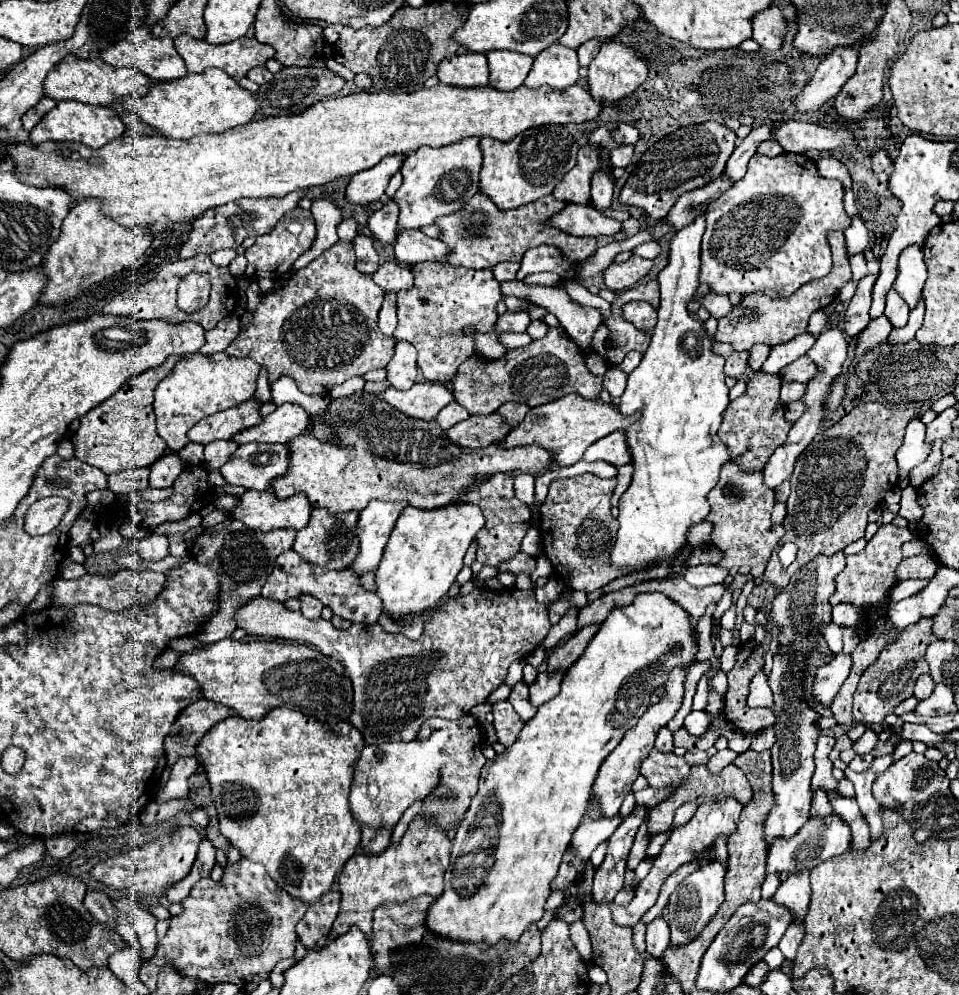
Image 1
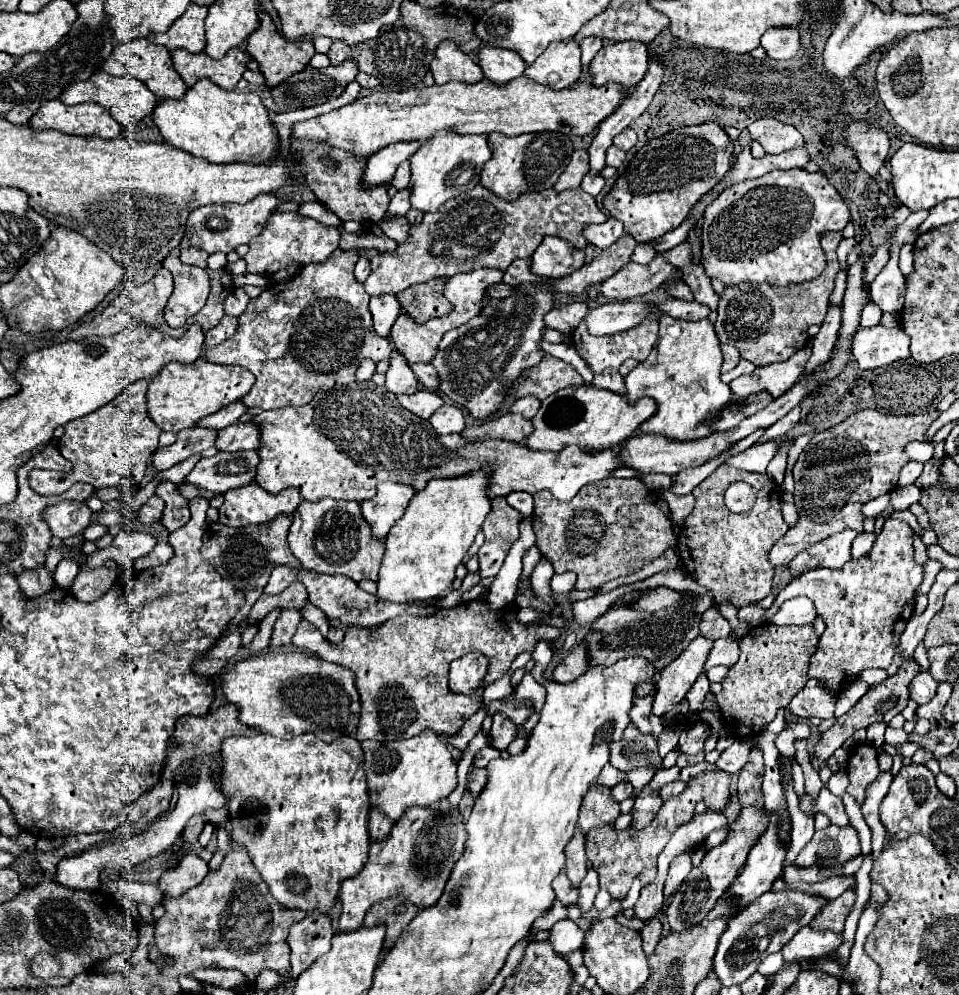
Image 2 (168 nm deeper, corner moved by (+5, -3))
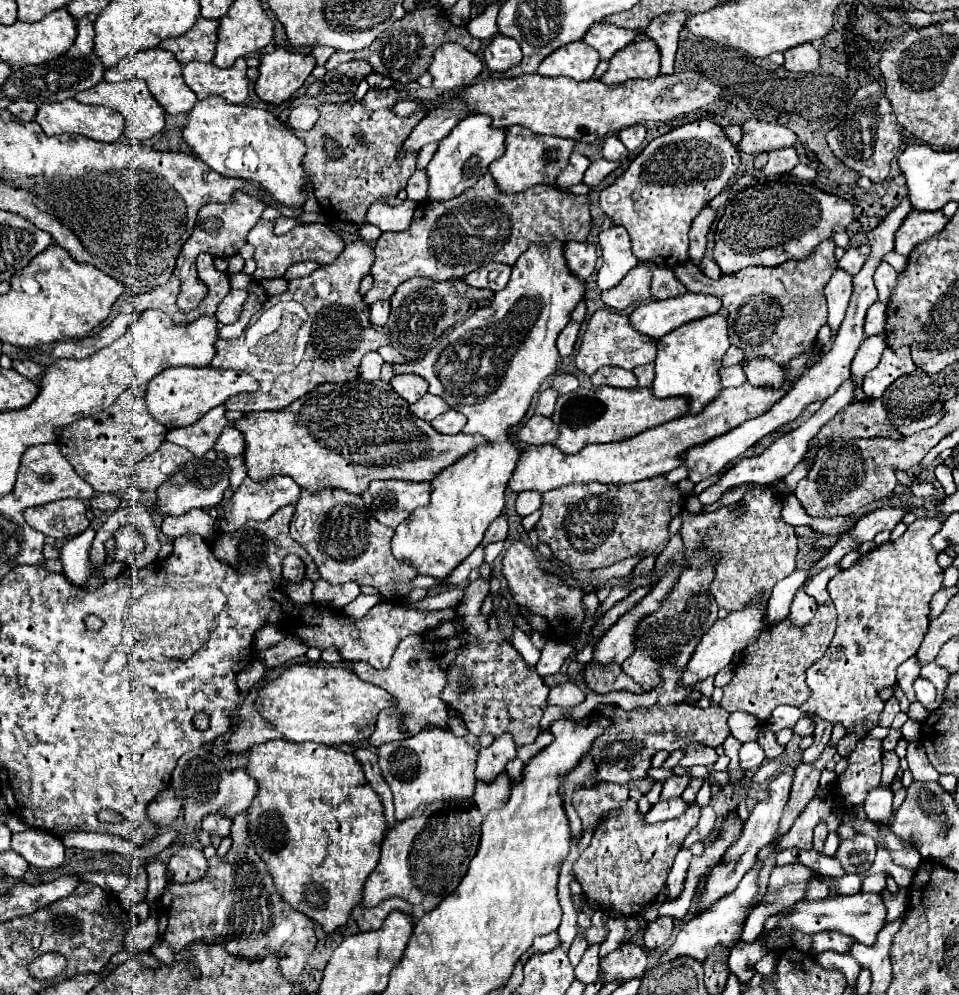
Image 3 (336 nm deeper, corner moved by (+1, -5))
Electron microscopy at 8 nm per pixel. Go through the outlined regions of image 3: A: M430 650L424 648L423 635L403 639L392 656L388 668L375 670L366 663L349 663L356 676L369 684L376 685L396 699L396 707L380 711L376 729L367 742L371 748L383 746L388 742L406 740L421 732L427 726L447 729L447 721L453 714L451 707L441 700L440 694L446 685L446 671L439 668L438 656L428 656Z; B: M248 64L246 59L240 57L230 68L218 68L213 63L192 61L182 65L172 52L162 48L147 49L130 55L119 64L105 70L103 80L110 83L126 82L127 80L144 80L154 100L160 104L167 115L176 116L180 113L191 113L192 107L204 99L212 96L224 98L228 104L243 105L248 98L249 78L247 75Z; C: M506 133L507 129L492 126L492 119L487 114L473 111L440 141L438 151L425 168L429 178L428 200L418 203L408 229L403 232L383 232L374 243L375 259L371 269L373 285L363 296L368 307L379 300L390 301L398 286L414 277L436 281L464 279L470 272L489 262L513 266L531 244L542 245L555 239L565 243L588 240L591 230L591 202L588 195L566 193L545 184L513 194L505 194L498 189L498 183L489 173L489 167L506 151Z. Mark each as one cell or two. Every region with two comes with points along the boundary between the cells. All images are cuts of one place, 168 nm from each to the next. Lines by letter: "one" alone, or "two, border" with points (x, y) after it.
A: one
B: two, border (183, 65), (181, 69), (182, 77), (187, 87), (198, 100)
C: two, border (488, 172), (458, 195), (445, 200), (428, 200)

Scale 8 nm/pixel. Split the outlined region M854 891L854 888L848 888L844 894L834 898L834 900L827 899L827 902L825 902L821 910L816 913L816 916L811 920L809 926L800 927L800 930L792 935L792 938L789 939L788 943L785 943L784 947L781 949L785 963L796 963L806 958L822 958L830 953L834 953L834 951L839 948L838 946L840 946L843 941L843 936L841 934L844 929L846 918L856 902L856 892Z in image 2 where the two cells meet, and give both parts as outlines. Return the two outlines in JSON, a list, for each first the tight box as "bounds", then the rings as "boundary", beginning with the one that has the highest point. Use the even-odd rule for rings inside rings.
[{"bounds":[809,888,856,935],"boundary":[[[848,888],[844,894],[834,900],[827,899],[827,902],[809,923],[809,928],[827,930],[841,935],[848,913],[851,912],[850,910],[856,902],[856,892],[854,891],[854,888]]]},{"bounds":[781,926,843,963],"boundary":[[[809,926],[800,927],[781,949],[785,963],[800,962],[809,958],[822,958],[839,948],[843,936],[827,930],[814,930]]]}]

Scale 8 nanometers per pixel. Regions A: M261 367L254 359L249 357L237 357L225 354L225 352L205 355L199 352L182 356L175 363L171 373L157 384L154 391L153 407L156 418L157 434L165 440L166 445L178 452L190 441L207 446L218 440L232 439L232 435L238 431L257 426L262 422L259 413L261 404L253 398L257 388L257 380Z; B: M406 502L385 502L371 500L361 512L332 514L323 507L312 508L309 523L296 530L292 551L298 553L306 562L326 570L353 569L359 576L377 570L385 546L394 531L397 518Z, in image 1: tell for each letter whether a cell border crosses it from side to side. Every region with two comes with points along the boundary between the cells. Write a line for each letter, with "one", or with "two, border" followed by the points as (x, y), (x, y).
A: two, border (252, 398), (202, 418), (187, 432), (189, 441)
B: two, border (359, 512), (356, 521), (357, 555), (349, 565), (350, 567)

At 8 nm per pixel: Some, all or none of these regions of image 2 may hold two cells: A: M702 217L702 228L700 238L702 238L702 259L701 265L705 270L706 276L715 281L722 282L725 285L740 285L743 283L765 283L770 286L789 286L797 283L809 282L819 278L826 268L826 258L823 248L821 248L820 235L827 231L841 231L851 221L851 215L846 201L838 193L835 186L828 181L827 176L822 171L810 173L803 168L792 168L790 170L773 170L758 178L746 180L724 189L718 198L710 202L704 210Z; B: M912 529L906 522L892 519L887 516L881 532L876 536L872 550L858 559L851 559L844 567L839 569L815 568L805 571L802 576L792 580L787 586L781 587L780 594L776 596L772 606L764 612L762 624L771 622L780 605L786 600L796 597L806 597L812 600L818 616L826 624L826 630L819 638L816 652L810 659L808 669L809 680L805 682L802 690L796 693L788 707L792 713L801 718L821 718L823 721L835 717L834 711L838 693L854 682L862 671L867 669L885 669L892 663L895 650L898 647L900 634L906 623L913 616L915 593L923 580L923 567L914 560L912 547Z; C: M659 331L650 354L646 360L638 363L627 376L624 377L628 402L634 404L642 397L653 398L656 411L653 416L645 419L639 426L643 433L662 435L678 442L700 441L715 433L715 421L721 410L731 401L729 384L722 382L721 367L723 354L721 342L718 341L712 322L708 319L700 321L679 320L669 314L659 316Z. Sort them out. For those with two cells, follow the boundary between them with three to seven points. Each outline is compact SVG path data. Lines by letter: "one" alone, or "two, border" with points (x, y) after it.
A: one
B: two, border (809, 678), (820, 677), (837, 693)
C: one

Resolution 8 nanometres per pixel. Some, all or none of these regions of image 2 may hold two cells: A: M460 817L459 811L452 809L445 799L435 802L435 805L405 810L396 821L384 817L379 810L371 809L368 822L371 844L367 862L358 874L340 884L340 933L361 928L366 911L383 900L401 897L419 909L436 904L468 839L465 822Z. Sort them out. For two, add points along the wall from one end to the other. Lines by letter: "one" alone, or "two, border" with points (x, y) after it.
A: two, border (394, 821), (384, 841), (374, 841), (371, 843)

